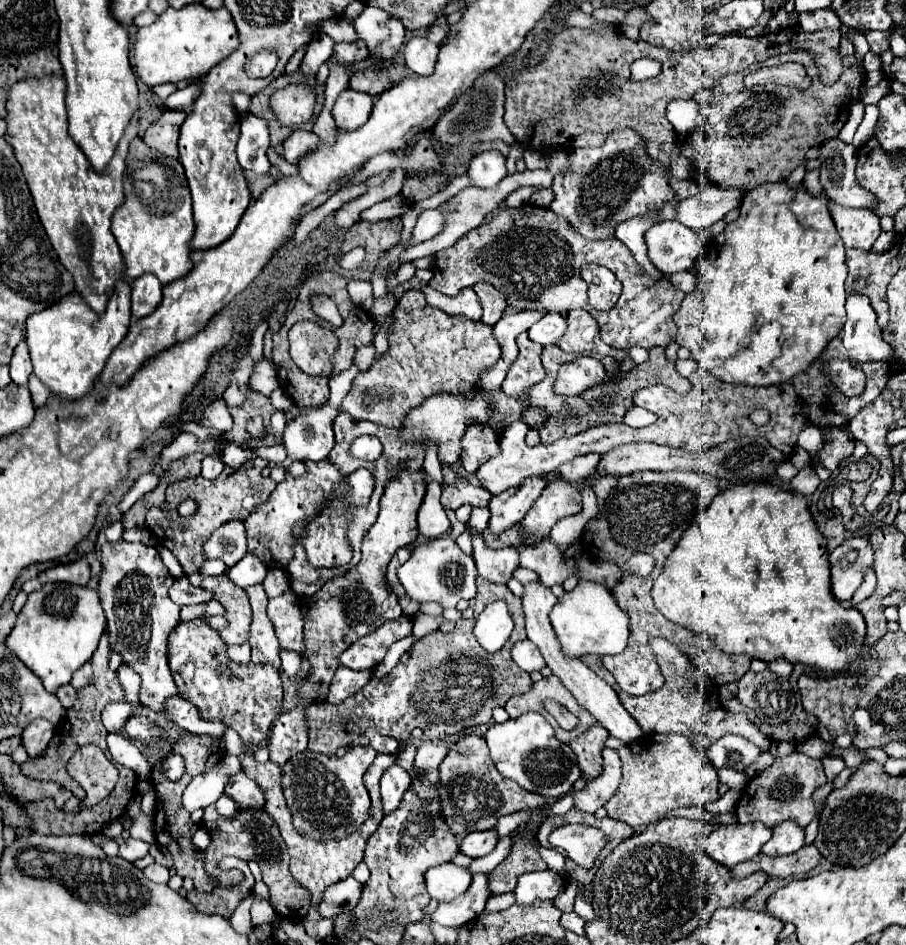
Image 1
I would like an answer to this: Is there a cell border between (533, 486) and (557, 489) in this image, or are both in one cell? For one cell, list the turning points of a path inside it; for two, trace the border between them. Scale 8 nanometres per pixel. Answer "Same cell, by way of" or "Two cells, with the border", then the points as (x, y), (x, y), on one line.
Two cells, with the border (503, 532), (512, 526), (518, 525), (518, 522), (525, 518), (528, 510), (533, 507), (534, 502), (540, 497), (542, 490), (545, 490), (550, 480)

